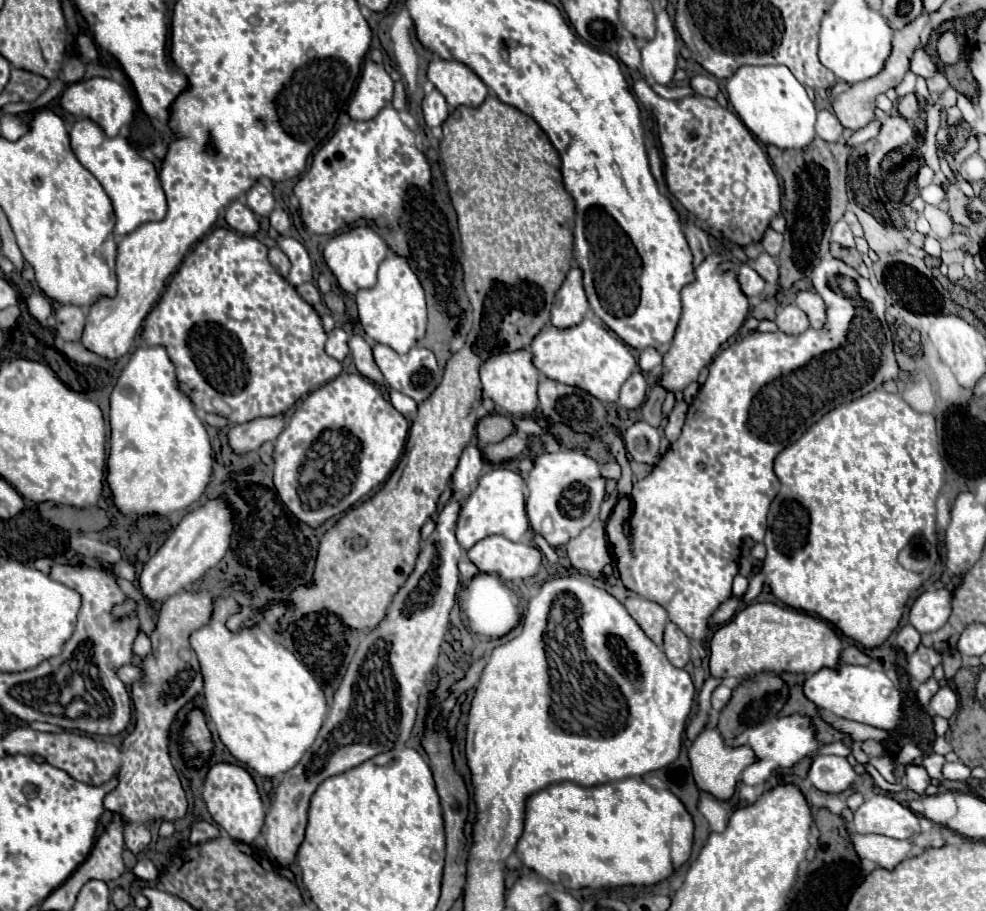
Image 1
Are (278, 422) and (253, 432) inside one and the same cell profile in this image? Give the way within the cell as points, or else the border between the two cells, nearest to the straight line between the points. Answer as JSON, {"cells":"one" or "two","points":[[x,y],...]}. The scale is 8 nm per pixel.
{"cells":"one","points":[[265,424]]}

